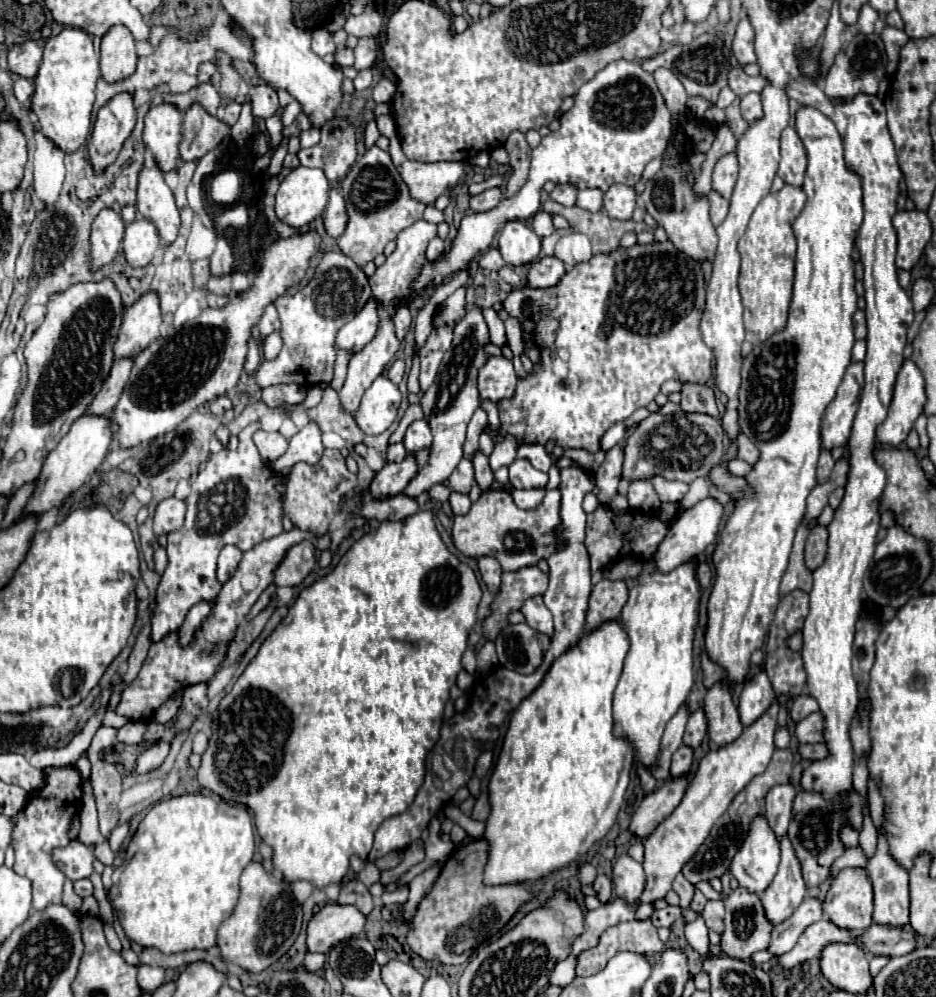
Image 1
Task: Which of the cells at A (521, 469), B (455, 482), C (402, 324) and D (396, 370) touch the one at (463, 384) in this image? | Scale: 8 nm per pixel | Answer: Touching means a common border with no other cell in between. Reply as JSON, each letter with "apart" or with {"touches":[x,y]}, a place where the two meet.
{"A":"apart","B":{"touches":[454,468]},"C":"apart","D":"apart"}

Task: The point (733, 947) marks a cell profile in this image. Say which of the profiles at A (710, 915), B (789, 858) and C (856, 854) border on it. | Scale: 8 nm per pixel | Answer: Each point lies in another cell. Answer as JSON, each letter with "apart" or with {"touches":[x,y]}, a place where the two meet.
{"A":{"touches":[723,917]},"B":{"touches":[763,912]},"C":"apart"}

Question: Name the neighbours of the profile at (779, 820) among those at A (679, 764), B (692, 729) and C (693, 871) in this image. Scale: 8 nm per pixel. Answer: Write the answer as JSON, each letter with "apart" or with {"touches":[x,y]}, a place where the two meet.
{"A":"apart","B":"apart","C":{"touches":[767,793]}}

